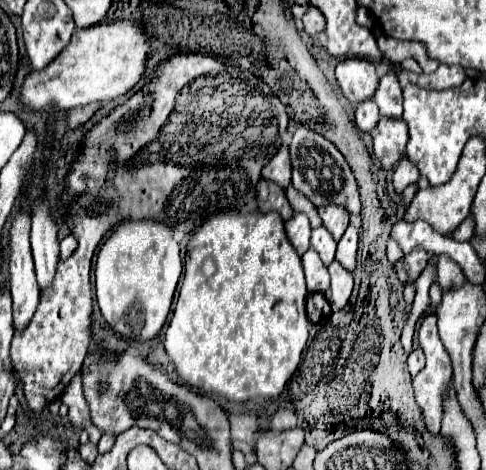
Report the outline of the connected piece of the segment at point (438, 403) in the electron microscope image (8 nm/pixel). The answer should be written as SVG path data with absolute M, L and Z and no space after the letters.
M426 314L424 316L422 326L420 326L420 332L418 332L418 338L420 338L420 346L422 346L424 354L426 354L426 366L412 380L414 398L416 398L416 404L418 404L420 412L422 412L426 430L432 436L436 436L440 432L440 422L442 422L442 392L452 382L452 362L450 362L450 356L448 356L448 352L444 350L440 338L438 338L438 328L436 328L436 316L434 314Z

